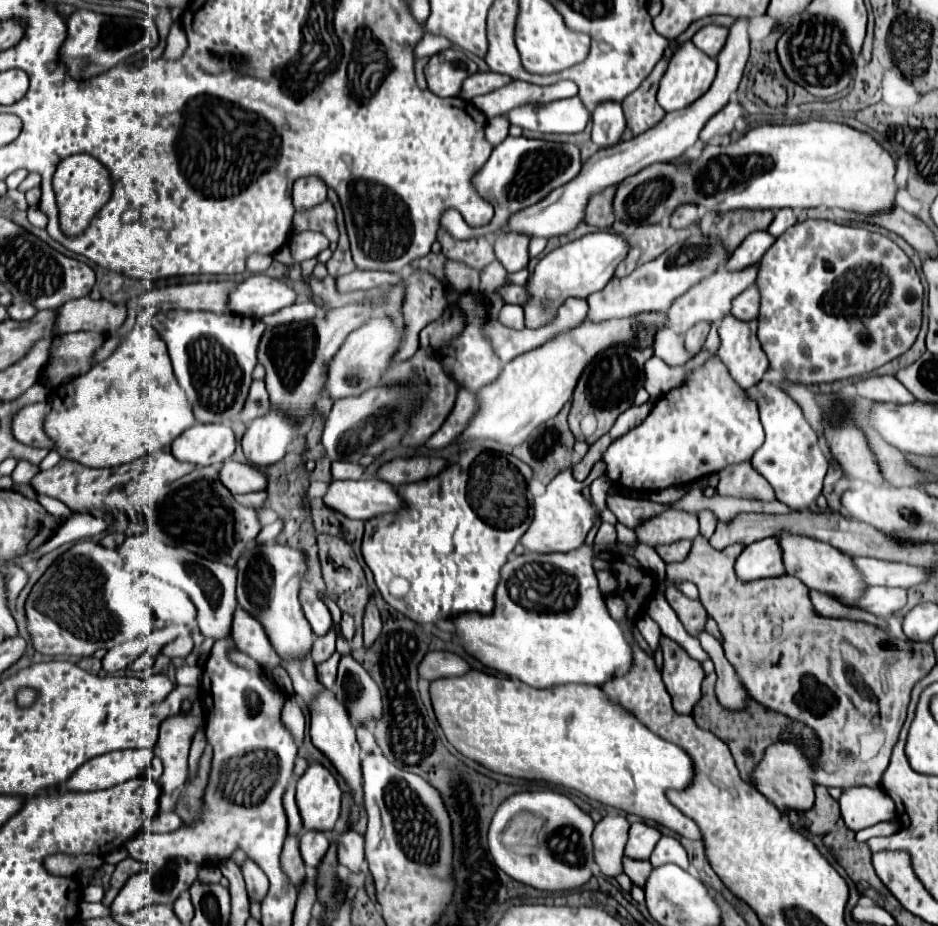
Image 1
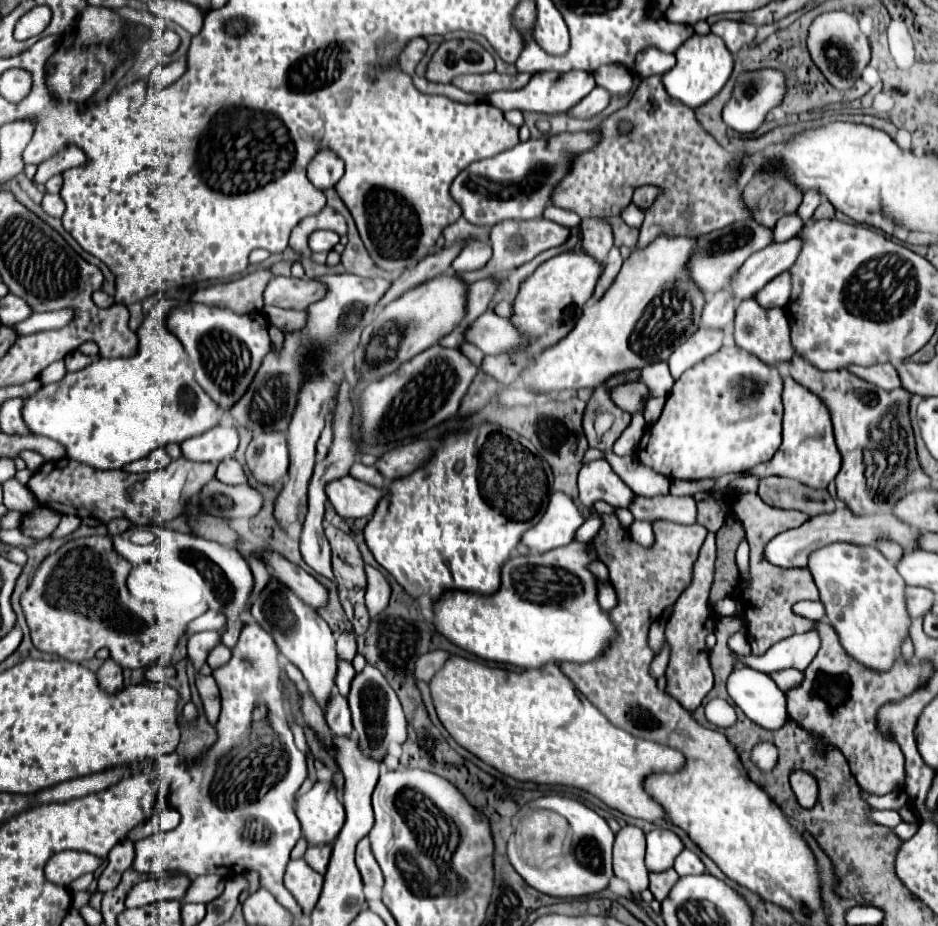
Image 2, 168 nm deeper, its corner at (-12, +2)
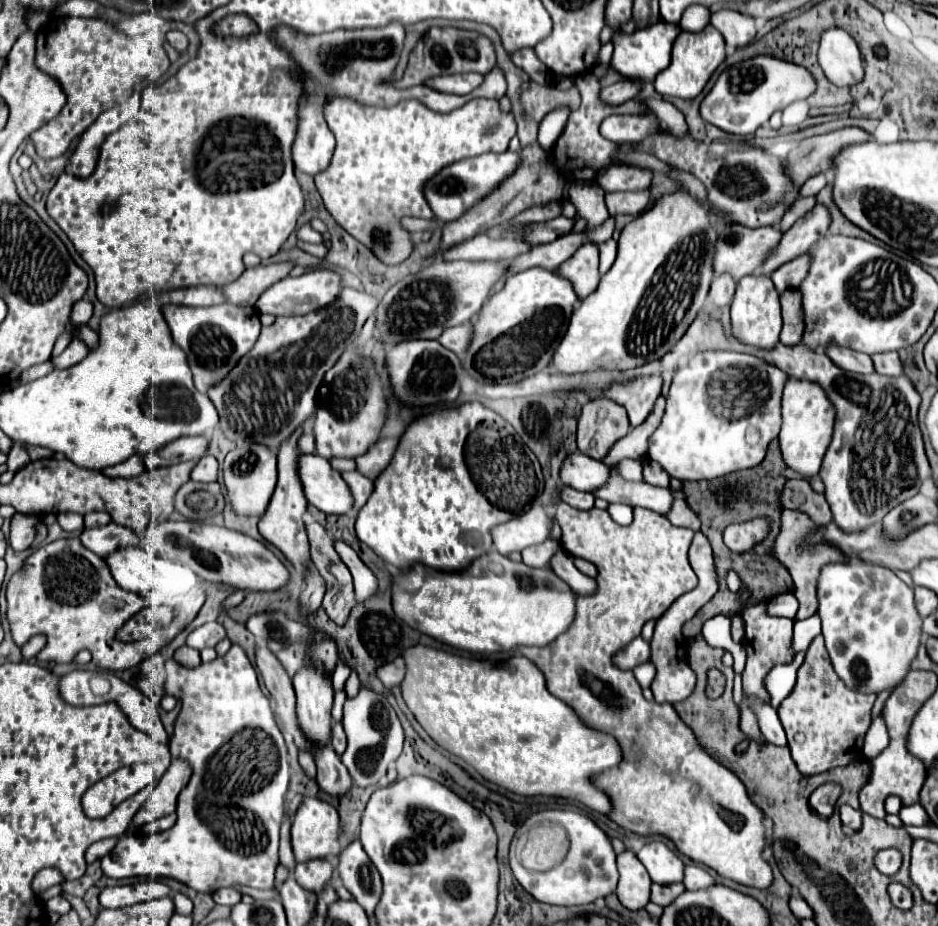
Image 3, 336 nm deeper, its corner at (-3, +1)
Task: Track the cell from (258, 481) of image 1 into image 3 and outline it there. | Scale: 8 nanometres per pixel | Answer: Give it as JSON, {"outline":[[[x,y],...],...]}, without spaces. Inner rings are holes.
{"outline":[[[205,455],[197,461],[197,465],[193,467],[193,473],[191,473],[191,481],[201,481],[201,483],[211,483],[211,481],[217,481],[217,475],[219,475],[219,465],[217,465],[217,459],[211,457],[211,455]]]}

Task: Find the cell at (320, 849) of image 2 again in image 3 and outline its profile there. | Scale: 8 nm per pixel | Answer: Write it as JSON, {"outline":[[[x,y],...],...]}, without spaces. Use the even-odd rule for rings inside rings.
{"outline":[[[327,859],[297,863],[295,867],[295,881],[303,889],[313,889],[313,893],[321,893],[321,889],[325,889],[331,877],[333,877],[333,865]]]}

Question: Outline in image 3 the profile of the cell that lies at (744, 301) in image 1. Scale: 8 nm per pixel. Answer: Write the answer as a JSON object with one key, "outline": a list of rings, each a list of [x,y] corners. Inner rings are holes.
{"outline":[[[803,253],[801,257],[795,257],[793,261],[781,265],[773,275],[773,283],[777,287],[779,293],[783,293],[785,289],[797,289],[801,285],[801,281],[807,277],[809,273],[809,253]]]}

